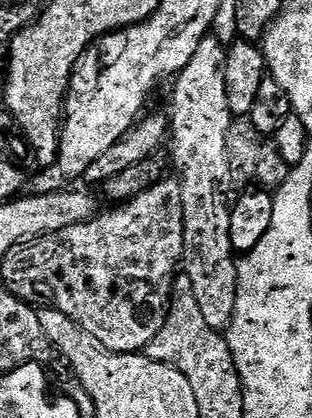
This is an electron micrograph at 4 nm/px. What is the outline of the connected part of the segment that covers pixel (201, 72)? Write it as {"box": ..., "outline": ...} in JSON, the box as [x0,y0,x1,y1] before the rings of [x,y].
{"box":[168,35,238,331],"outline":[[[214,35],[204,38],[200,47],[196,47],[196,55],[192,55],[188,67],[177,74],[173,82],[174,98],[168,108],[168,150],[178,168],[176,177],[180,182],[182,200],[184,243],[180,265],[192,283],[196,303],[200,303],[200,311],[208,327],[219,331],[229,326],[238,280],[236,251],[230,242],[230,205],[222,190],[226,181],[228,185],[231,180],[226,137],[230,134],[232,114],[222,75],[226,50],[227,46],[221,45]]]}

